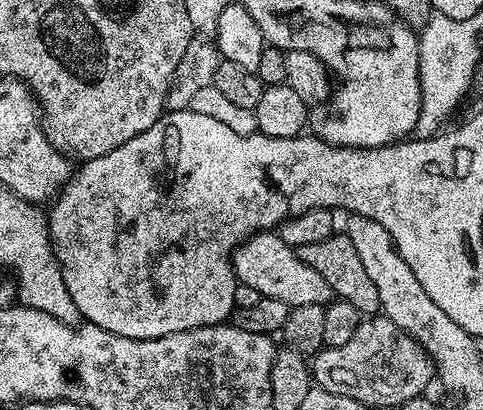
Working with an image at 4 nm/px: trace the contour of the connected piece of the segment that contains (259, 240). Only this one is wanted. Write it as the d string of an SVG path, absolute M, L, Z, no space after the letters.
M260 232L246 238L232 253L231 268L238 285L253 288L260 298L281 300L290 307L301 304L324 307L333 298L325 279L299 258L296 247L285 244L275 232Z

